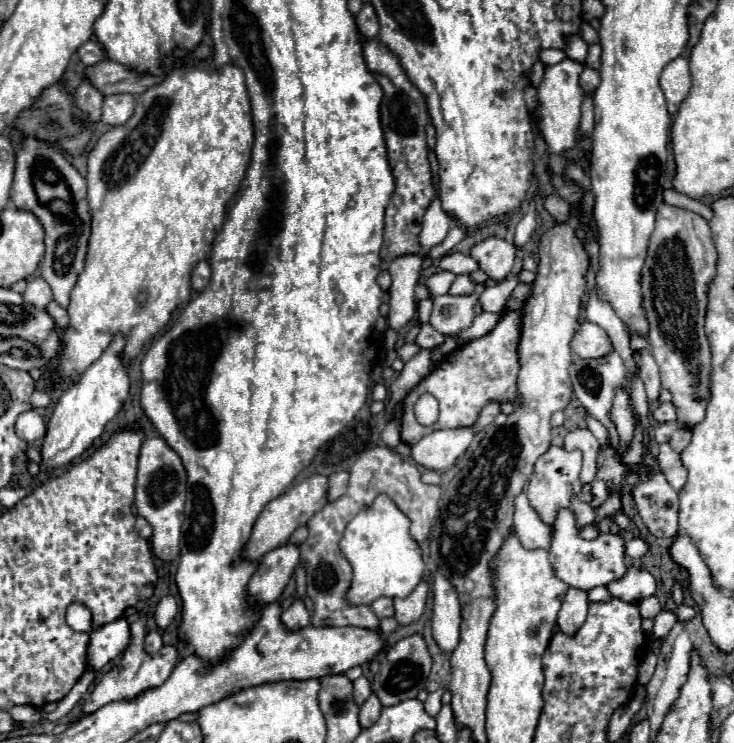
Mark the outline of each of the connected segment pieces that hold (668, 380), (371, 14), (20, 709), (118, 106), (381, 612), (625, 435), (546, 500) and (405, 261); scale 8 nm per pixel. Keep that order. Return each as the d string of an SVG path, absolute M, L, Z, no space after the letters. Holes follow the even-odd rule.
M662 204L656 210L656 228L650 236L648 244L648 256L640 274L640 284L642 284L642 306L646 320L650 324L648 330L648 342L652 346L652 354L658 362L660 368L660 382L662 388L670 390L672 402L676 406L676 422L694 428L704 420L708 398L710 398L710 374L712 374L712 352L710 352L710 342L704 332L704 316L706 316L706 306L708 306L708 284L716 276L716 262L718 262L718 252L714 246L714 236L710 232L708 222L682 208L674 208L668 204Z
M364 4L362 10L356 14L356 26L360 30L362 36L366 38L376 38L380 24L376 24L376 12L372 8L372 4Z
M28 705L14 706L8 712L13 720L19 724L38 722L42 717L41 708Z
M112 94L106 96L102 106L102 122L108 126L124 124L134 110L134 96L132 94Z
M378 598L374 604L372 604L372 610L378 618L388 618L388 616L394 616L394 606L392 606L392 598Z
M618 390L616 398L614 398L614 406L610 412L610 418L614 420L620 440L626 446L632 440L632 432L634 432L634 412L632 412L632 400L630 394L626 390Z
M550 446L548 452L538 458L538 462L534 466L534 476L530 478L526 494L528 494L530 506L540 514L540 520L544 524L552 526L560 508L568 508L568 510L574 512L578 528L590 526L596 520L596 510L578 498L580 488L582 488L580 478L578 478L580 468L582 468L580 450L564 450L560 446ZM570 492L572 492L572 496L570 496Z
M418 254L400 256L394 262L390 262L388 272L392 274L392 286L388 290L390 294L390 312L388 312L388 324L394 330L404 328L410 318L416 312L416 300L414 300L414 288L420 276L422 258Z

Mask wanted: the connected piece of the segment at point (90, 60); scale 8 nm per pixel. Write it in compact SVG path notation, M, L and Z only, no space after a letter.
M84 42L84 46L78 48L78 56L80 60L86 64L86 66L96 66L98 62L106 60L106 54L104 54L104 48L98 44L98 42Z

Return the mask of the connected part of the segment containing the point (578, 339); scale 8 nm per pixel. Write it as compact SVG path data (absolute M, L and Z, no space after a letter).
M584 322L574 334L572 350L580 358L604 358L614 348L612 348L612 340L606 334L606 330L602 330L598 324Z

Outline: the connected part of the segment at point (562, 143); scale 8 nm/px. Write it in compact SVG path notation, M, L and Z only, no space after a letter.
M566 58L556 66L546 66L544 80L538 88L538 118L540 118L540 132L546 140L550 152L564 154L578 146L578 124L580 124L580 106L584 100L584 90L578 84L584 66Z

